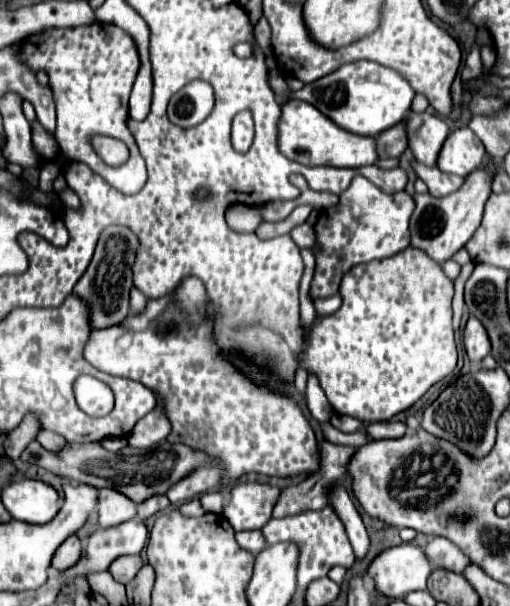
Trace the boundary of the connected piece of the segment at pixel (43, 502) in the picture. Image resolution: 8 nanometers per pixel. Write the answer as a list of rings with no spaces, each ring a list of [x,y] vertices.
[[[18,480],[10,482],[2,490],[2,504],[12,514],[12,518],[30,522],[30,524],[46,524],[58,512],[58,492],[40,482],[40,480]]]

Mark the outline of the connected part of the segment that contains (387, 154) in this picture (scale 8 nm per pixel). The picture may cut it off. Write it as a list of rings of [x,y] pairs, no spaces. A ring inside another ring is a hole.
[[[406,120],[388,128],[386,132],[378,134],[378,154],[380,158],[398,158],[408,148],[408,134],[406,134]]]

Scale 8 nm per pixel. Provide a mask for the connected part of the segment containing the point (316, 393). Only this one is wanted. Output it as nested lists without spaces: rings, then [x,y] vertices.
[[[314,376],[308,378],[308,388],[306,388],[306,406],[312,414],[314,420],[318,420],[318,424],[324,424],[330,420],[332,416],[332,408],[322,392],[322,388],[318,386],[318,380]]]

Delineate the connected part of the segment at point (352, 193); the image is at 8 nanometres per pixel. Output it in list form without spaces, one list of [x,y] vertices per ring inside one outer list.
[[[356,176],[346,192],[340,194],[340,202],[324,210],[316,222],[316,272],[310,286],[312,298],[330,296],[338,292],[340,278],[352,266],[394,256],[410,246],[408,222],[414,210],[414,200],[406,192],[384,194],[372,182]]]

